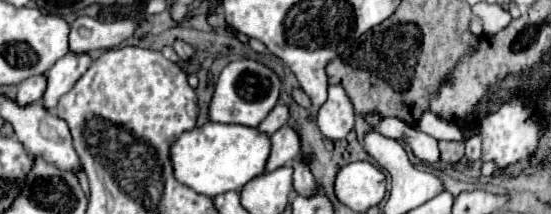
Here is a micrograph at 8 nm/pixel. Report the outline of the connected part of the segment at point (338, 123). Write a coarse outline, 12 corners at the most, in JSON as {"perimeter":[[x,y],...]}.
{"perimeter":[[329,86],[319,108],[319,130],[341,140],[355,124],[355,112],[345,88]]}

